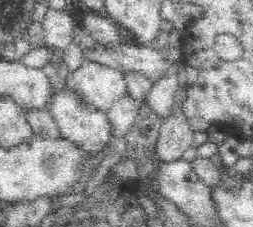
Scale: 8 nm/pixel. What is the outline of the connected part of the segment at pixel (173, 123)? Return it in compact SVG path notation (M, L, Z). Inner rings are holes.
M178 82L170 97L168 112L161 118L158 140L158 155L163 162L178 161L187 148L193 145L195 132L188 124L184 113L187 85Z

